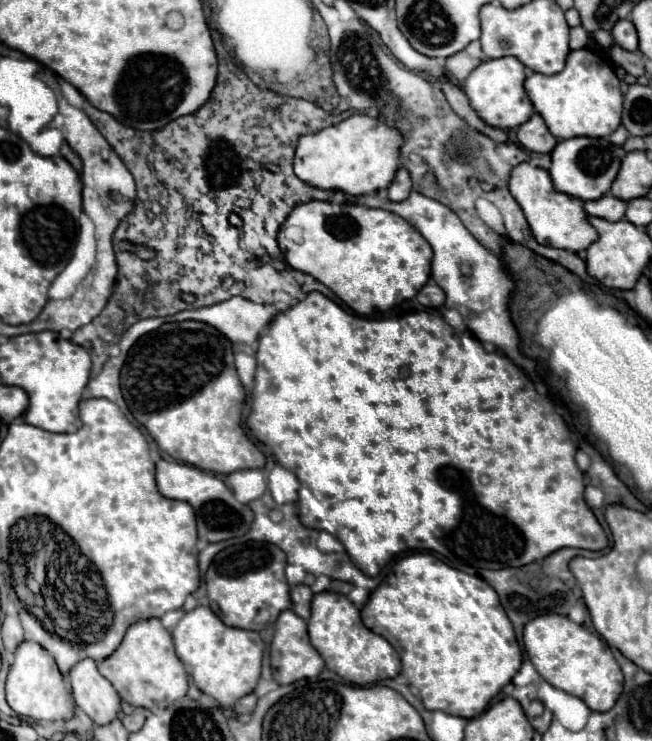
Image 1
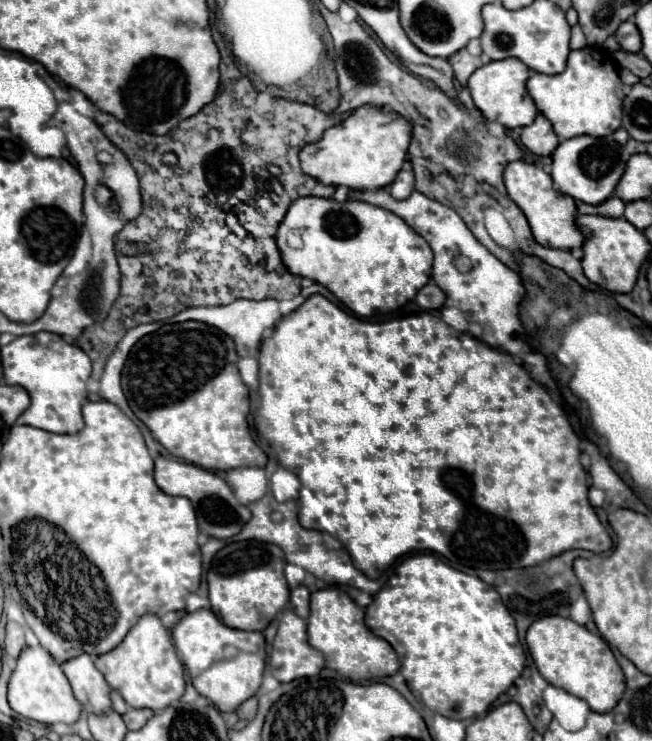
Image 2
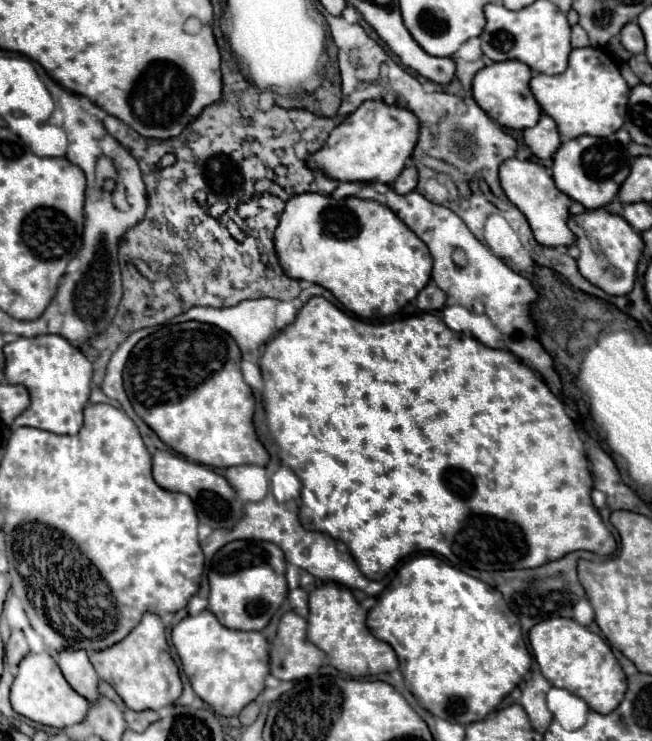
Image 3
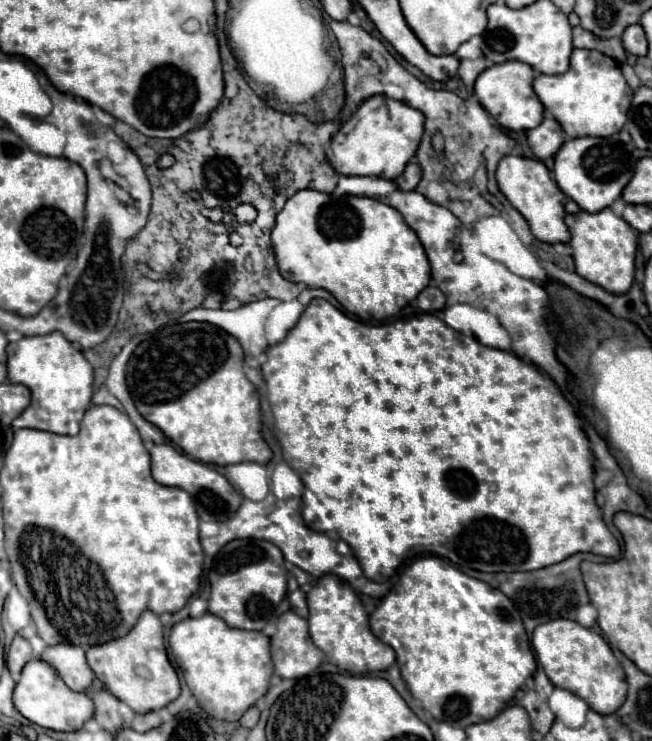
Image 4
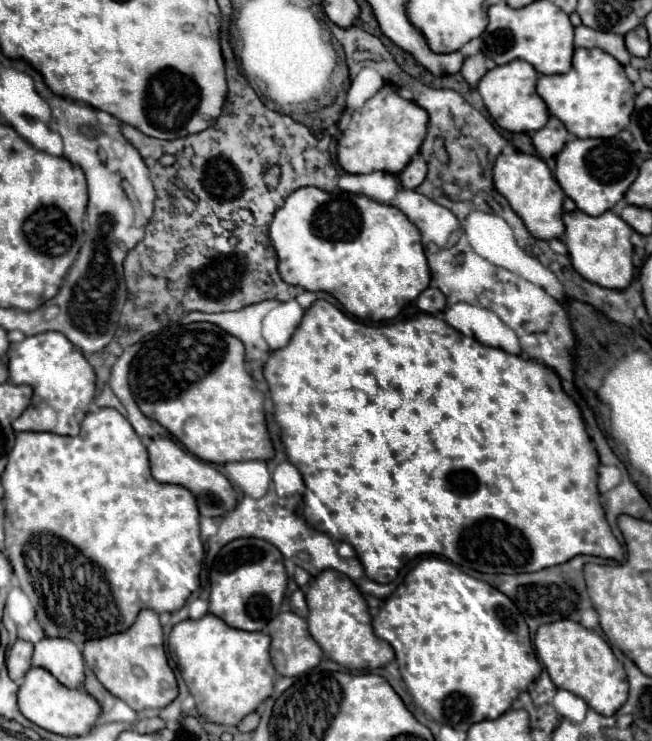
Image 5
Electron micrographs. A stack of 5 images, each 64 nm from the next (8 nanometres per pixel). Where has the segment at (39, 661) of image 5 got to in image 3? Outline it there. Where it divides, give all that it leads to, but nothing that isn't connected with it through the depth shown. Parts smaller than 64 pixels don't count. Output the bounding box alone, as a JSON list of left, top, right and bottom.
[52,650,100,704]

